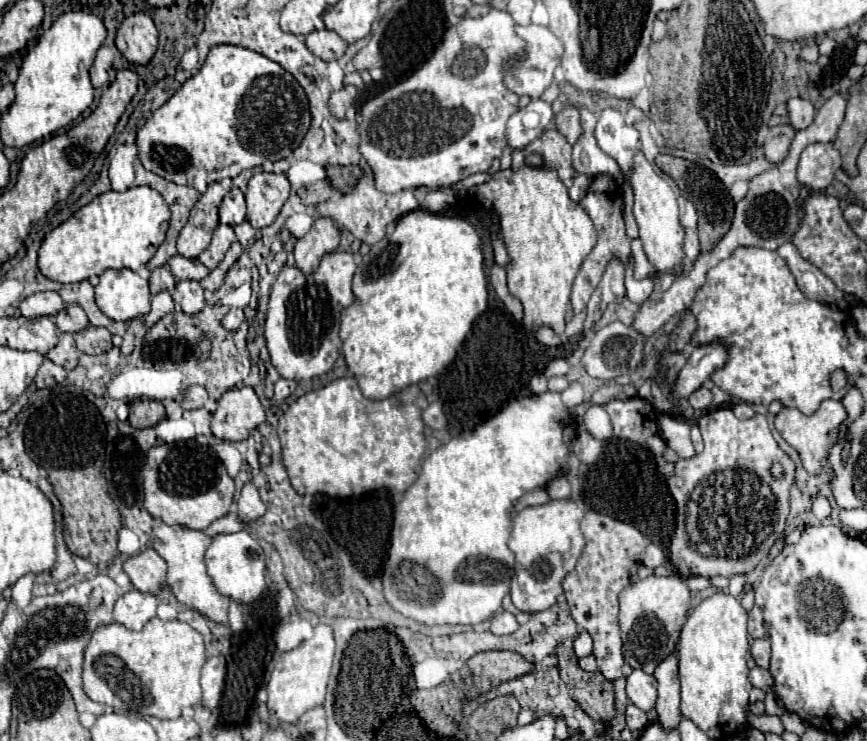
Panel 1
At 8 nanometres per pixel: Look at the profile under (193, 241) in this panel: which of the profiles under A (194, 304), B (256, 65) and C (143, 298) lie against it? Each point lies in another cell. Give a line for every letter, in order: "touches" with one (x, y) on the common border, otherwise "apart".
A: apart
B: touches (208, 185)
C: apart

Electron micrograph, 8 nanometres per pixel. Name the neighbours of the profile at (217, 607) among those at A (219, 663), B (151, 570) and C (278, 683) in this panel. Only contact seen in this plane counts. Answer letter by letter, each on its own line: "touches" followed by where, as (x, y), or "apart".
A: apart
B: touches (159, 554)
C: apart

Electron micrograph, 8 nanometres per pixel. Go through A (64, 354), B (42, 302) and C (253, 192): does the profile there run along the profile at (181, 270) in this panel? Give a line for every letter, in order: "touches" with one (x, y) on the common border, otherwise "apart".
A: apart
B: apart
C: apart

